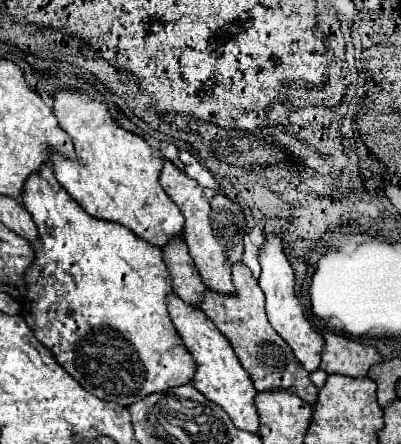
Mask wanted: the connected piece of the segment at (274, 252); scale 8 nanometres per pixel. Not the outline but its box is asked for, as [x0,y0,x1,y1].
[259,235,323,373]

